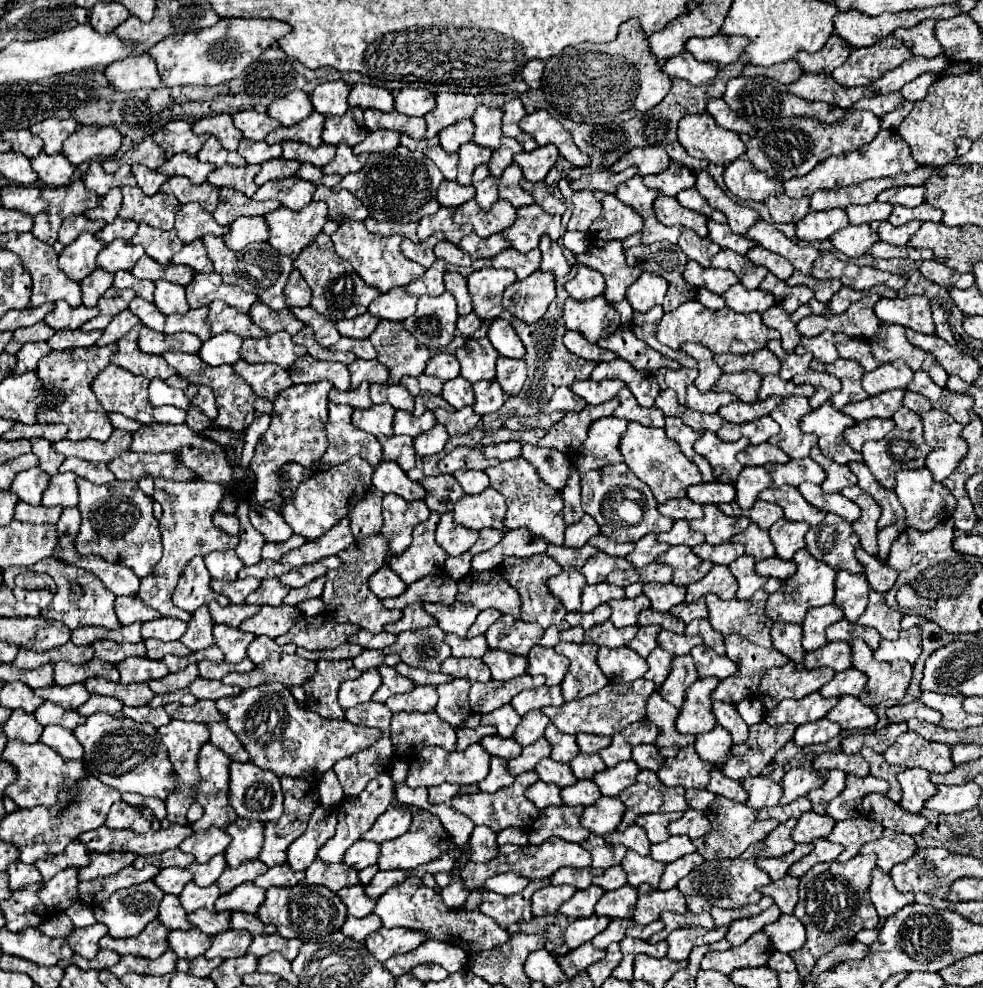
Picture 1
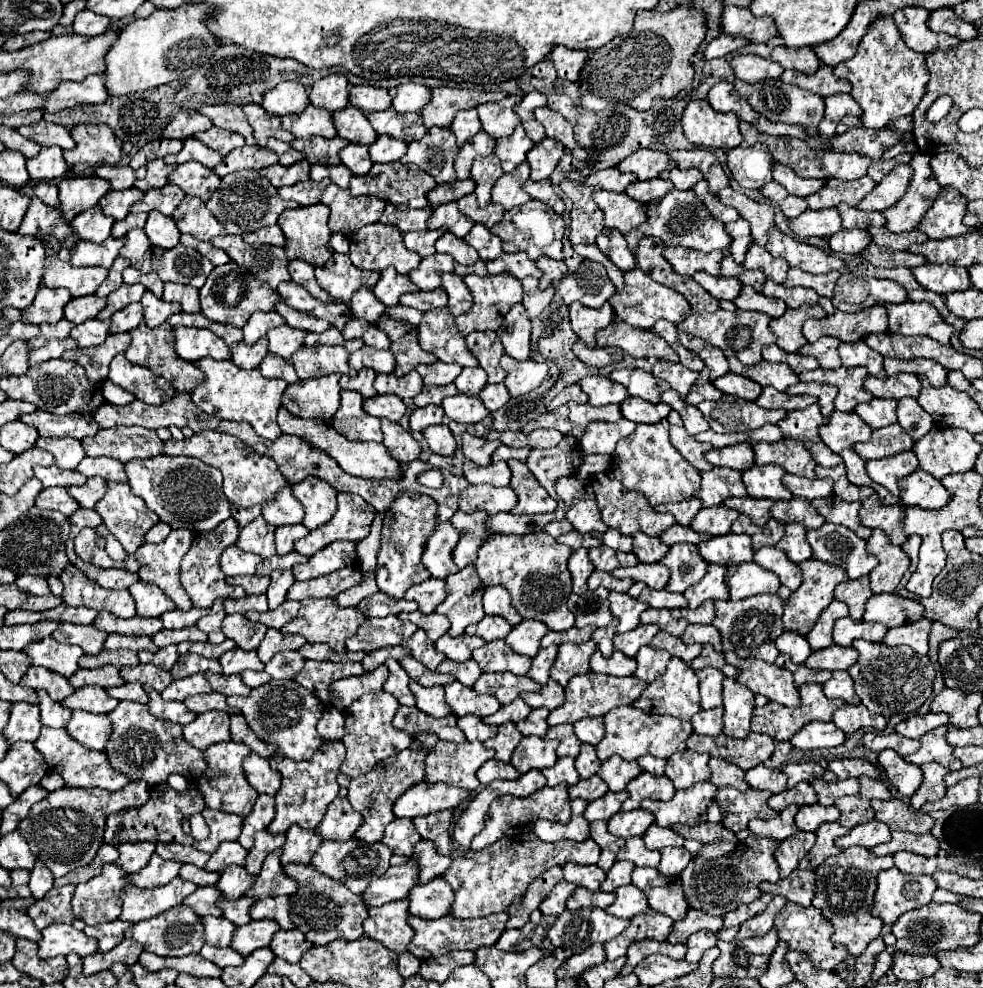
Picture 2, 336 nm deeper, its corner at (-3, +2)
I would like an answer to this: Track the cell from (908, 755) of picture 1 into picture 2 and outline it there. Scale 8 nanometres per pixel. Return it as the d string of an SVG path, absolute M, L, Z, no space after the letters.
M941 726L931 730L921 738L921 748L915 754L909 754L905 760L911 764L925 764L925 762L939 762L949 770L961 770L961 762L953 756L953 746L945 740L949 726Z

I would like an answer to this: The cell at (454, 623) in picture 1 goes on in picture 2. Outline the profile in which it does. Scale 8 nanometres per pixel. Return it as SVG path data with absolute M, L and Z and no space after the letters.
M473 566L451 574L447 580L447 598L435 612L451 620L449 636L461 636L469 624L477 624L485 612L481 606L483 582Z

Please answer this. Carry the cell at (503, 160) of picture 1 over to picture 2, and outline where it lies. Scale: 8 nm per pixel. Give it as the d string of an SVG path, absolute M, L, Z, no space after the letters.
M517 126L511 136L503 136L497 140L495 156L501 162L503 172L515 170L521 162L525 162L525 154L533 148L535 144L527 138L523 126Z

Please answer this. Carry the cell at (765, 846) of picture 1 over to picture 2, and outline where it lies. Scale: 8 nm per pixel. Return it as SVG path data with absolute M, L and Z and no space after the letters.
M791 804L787 806L785 810L779 812L777 818L773 820L751 820L749 822L749 830L755 834L755 836L763 836L763 838L773 838L777 842L783 842L785 838L789 838L791 834L795 834L797 826L795 826L795 814L797 814L799 806Z

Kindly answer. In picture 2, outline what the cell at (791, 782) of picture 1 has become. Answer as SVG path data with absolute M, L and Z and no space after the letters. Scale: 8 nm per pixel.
M801 762L801 764L787 764L783 766L783 772L787 774L787 788L793 788L799 782L811 782L815 778L823 778L825 770L815 762Z

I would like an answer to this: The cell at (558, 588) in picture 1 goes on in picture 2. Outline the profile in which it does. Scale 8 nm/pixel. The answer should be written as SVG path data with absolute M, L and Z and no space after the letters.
M579 548L579 550L575 550L571 554L571 558L569 558L569 572L571 572L571 578L573 578L573 592L575 594L585 594L589 590L587 588L587 578L591 576L593 570L595 570L595 566L589 560L585 548Z

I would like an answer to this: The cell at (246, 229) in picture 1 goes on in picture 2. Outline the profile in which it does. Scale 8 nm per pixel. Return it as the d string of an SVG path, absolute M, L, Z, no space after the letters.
M275 224L275 226L267 226L263 230L257 230L255 234L245 234L243 240L247 244L273 244L273 246L281 246L285 248L285 236L281 232L281 228Z

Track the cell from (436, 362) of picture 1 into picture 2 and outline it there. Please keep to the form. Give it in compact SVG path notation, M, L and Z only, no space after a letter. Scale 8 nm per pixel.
M449 308L427 310L417 326L419 346L435 354L441 362L457 362L461 366L479 366L477 358L469 354L463 334L455 326Z

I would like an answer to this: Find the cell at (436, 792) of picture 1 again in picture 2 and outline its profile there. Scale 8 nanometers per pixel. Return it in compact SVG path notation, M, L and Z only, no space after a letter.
M419 784L407 790L393 810L397 818L417 818L445 808L455 808L469 798L471 792L447 784Z

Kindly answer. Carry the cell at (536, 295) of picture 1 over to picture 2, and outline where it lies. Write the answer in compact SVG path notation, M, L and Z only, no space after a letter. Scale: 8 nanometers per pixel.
M525 278L525 280L521 280L521 282L523 282L523 288L525 288L523 306L527 308L529 318L535 318L535 316L539 316L539 314L549 306L549 302L553 300L553 286L549 286L547 290L539 290L535 278Z

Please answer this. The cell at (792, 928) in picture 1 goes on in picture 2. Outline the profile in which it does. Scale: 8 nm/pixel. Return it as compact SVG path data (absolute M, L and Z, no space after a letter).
M787 902L783 906L783 910L779 912L779 916L775 918L775 928L777 928L777 934L779 934L779 940L787 942L791 950L803 950L811 956L811 962L817 966L817 968L827 968L827 970L835 970L835 966L849 956L847 948L841 946L841 944L835 944L831 940L831 934L835 932L835 928L831 926L831 922L827 922L827 918L815 908L815 906L809 906L809 908L803 908L799 904L793 904L793 902Z

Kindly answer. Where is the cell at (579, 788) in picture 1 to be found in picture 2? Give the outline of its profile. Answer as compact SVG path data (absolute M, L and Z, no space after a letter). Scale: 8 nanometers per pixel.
M593 776L593 778L587 778L587 780L579 780L575 786L569 788L569 798L583 798L587 802L593 802L597 798L601 798L605 792L607 792L607 784L599 778L599 776Z

